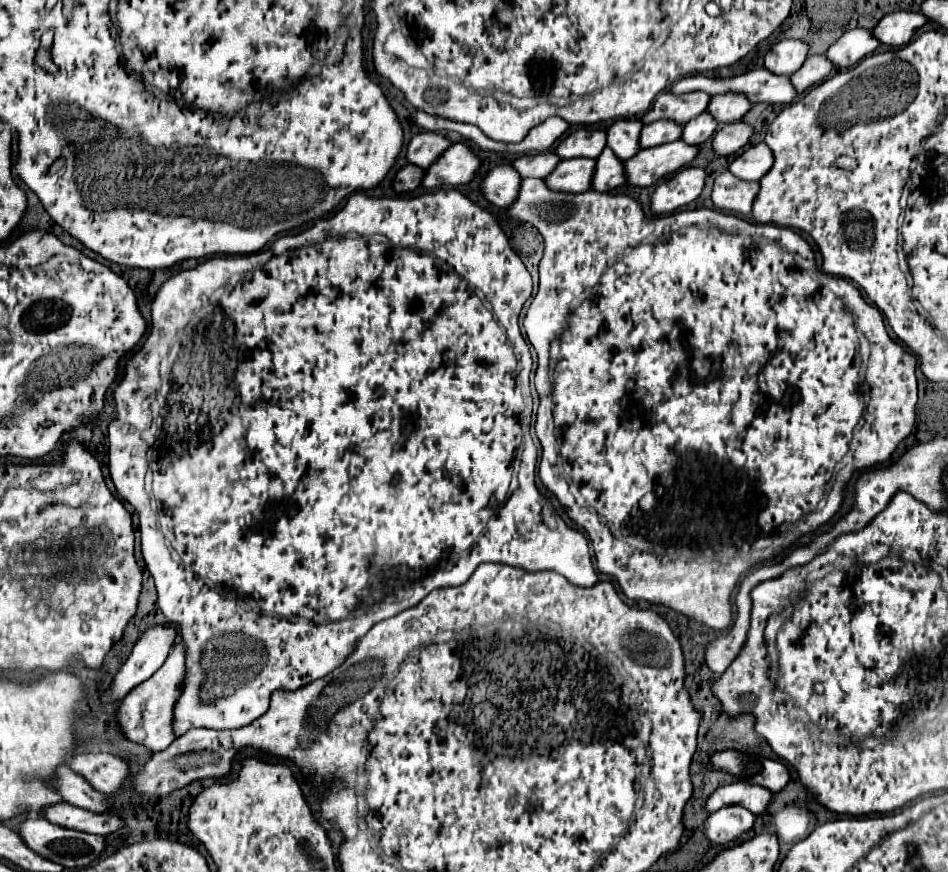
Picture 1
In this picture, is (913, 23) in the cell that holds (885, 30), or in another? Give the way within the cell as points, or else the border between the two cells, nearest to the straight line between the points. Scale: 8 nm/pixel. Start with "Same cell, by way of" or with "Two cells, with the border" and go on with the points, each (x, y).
Same cell, by way of (899, 29)

